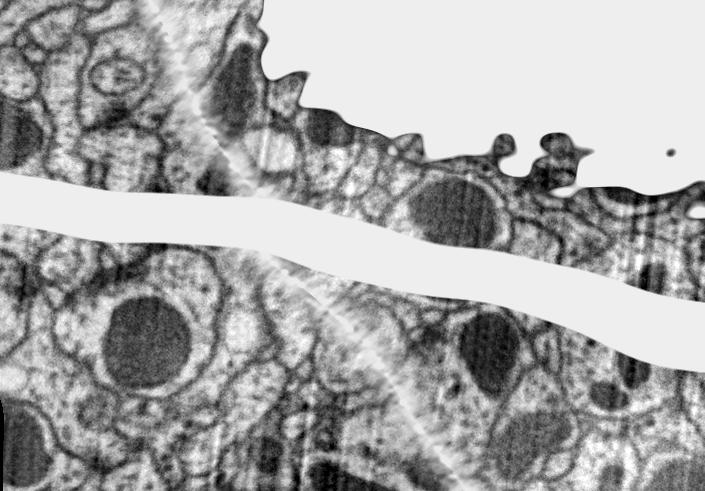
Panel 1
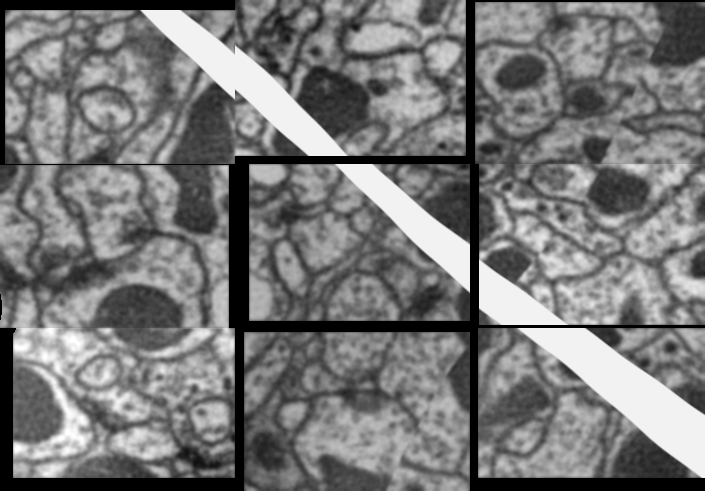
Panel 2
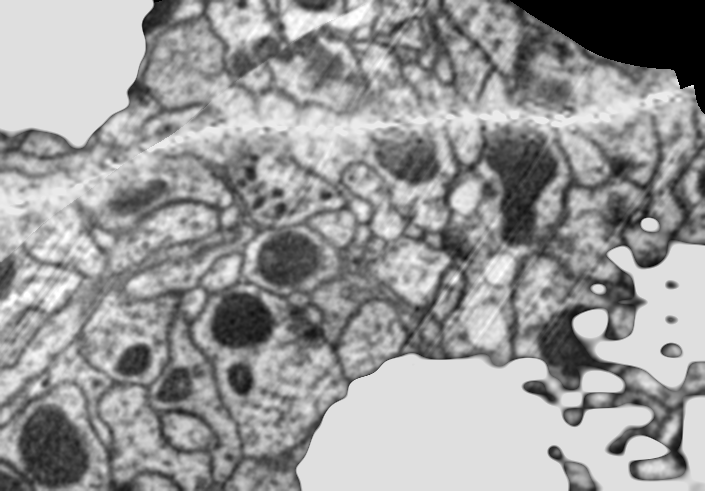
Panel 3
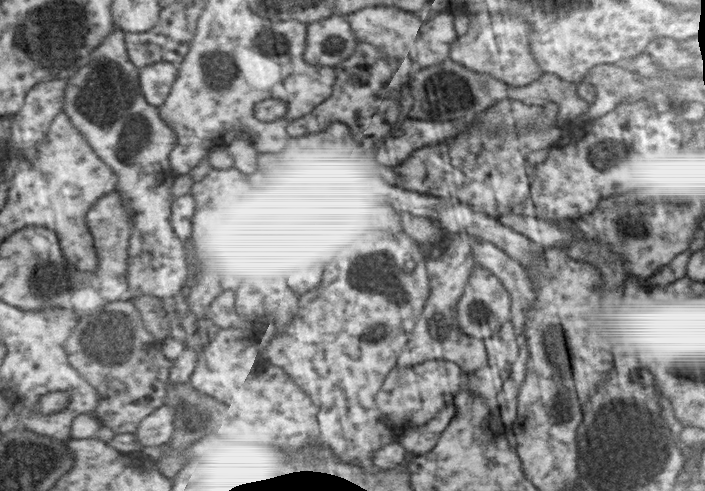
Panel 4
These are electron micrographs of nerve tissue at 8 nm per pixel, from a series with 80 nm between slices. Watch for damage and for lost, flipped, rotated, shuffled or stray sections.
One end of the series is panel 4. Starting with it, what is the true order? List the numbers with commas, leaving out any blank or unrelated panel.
4, 3, 2, 1

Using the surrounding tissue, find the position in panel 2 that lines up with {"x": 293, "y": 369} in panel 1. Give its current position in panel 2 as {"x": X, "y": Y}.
{"x": 296, "y": 353}

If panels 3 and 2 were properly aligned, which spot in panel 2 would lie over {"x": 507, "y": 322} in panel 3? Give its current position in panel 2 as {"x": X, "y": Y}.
{"x": 212, "y": 301}

